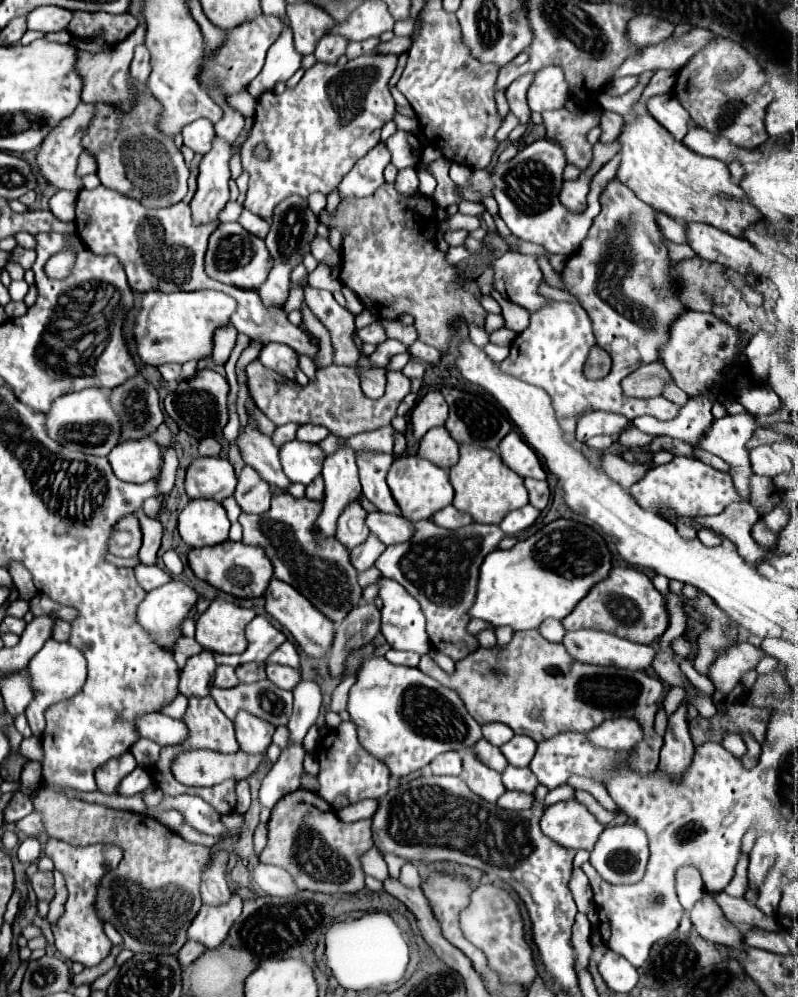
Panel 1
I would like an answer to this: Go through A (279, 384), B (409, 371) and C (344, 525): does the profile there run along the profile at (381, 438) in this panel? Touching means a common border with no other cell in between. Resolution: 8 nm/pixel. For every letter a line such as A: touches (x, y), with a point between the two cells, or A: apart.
A: touches (366, 431)
B: apart
C: apart

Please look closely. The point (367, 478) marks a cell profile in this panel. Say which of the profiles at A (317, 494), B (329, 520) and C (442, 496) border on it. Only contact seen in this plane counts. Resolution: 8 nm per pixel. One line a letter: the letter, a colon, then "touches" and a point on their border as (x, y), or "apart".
A: apart
B: touches (357, 474)
C: touches (390, 489)

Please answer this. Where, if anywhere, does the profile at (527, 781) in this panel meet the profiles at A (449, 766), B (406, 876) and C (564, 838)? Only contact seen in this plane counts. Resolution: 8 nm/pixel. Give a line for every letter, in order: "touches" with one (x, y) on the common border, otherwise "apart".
A: apart
B: apart
C: apart

